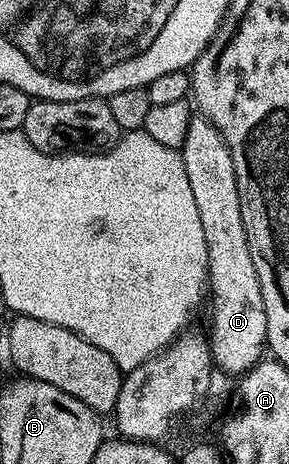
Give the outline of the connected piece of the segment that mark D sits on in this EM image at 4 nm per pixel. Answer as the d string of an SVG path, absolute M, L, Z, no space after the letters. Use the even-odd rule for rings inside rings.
M204 116L194 117L193 123L187 128L187 140L179 151L183 160L183 168L187 168L187 178L191 180L191 196L195 196L195 208L199 208L199 220L203 220L203 232L207 240L207 254L209 256L209 287L213 298L213 334L211 333L211 349L213 351L213 361L216 369L221 370L225 374L234 374L240 376L248 372L248 370L259 361L262 361L263 355L267 350L267 312L263 302L263 292L259 284L259 272L255 268L255 260L251 256L251 248L247 244L247 232L243 228L243 212L241 211L241 201L239 200L239 184L235 176L235 164L231 160L231 152L227 148L227 144L223 140L223 136L209 123L208 118Z

